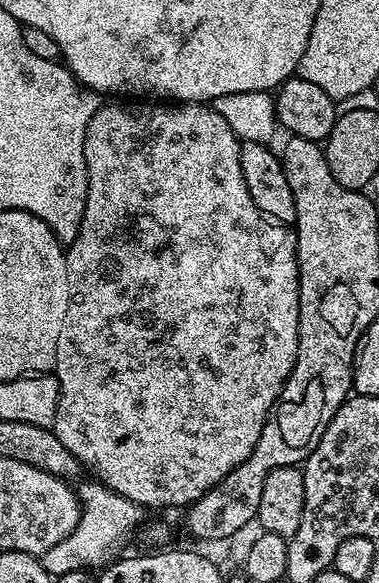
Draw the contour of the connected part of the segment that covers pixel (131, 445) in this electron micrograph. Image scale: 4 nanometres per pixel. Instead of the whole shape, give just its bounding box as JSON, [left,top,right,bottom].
[52,101,300,509]

